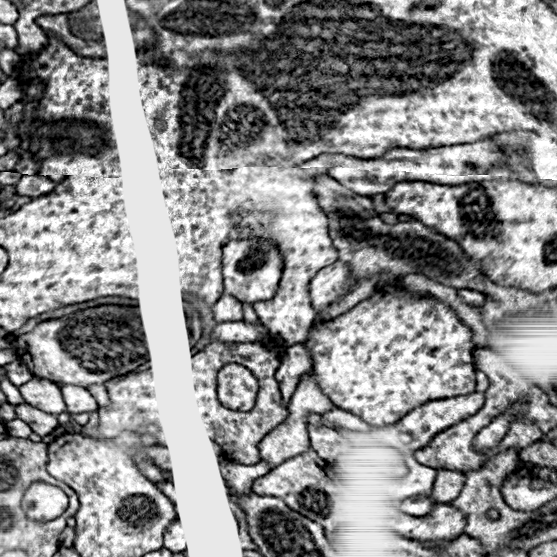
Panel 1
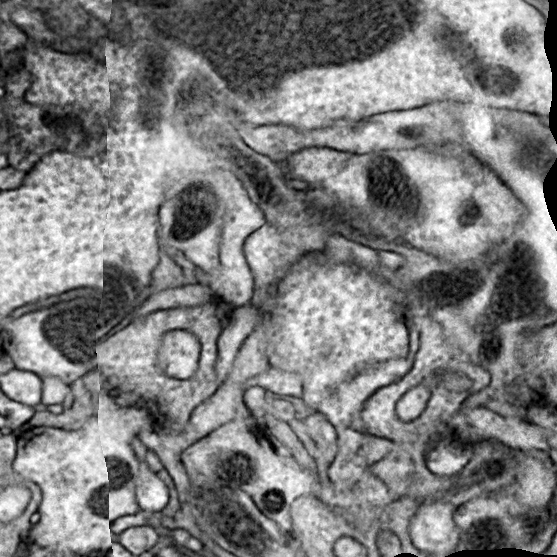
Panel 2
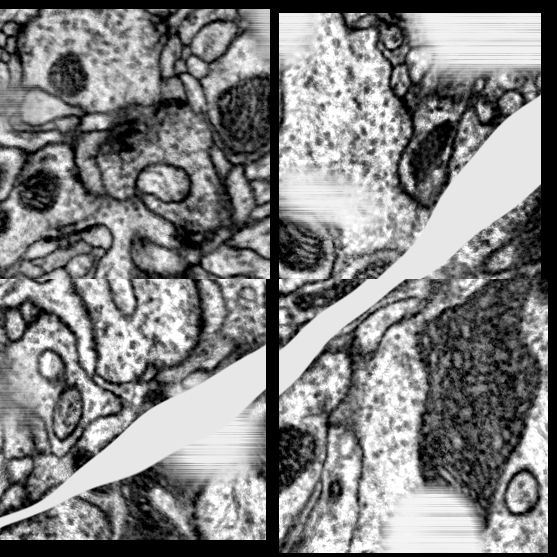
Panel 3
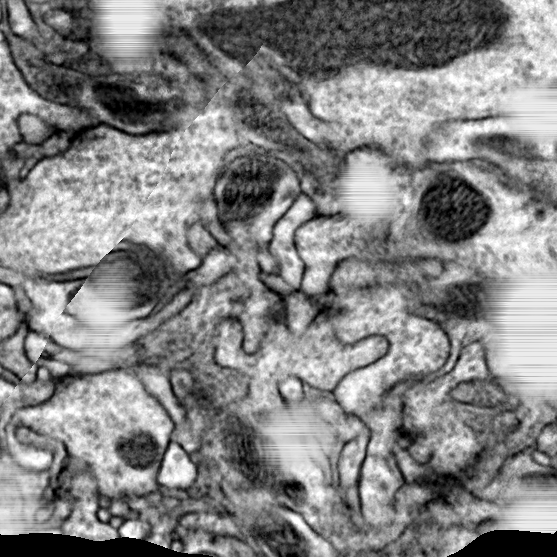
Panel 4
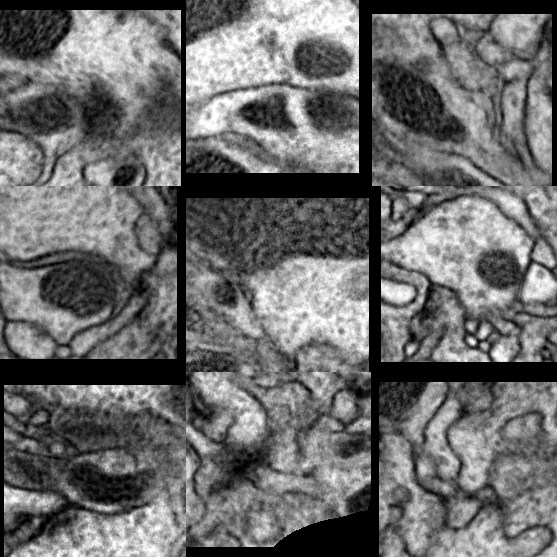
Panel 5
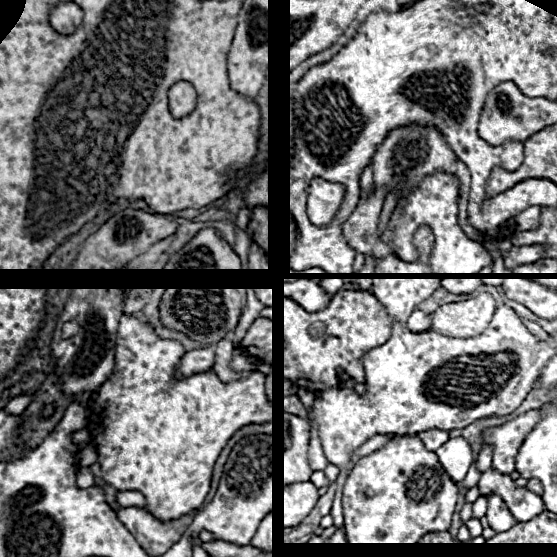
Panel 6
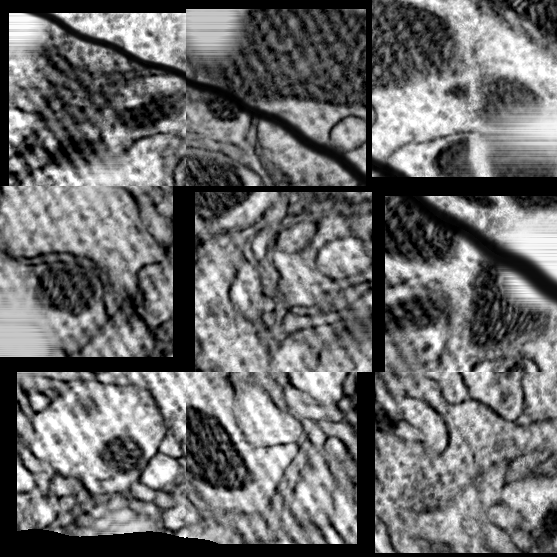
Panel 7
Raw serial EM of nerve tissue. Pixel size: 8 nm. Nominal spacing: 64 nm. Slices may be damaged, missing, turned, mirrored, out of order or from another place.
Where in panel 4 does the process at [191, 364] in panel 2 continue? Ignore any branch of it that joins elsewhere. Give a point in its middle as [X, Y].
[258, 447]

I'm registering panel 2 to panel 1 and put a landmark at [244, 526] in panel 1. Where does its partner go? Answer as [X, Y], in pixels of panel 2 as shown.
[173, 496]

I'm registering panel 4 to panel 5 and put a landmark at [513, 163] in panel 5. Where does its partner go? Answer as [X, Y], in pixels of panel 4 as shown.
[345, 524]

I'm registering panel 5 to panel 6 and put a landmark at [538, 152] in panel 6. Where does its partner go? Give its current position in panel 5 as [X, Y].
[284, 396]

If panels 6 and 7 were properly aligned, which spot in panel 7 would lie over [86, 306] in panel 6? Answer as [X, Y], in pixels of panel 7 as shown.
[169, 95]

